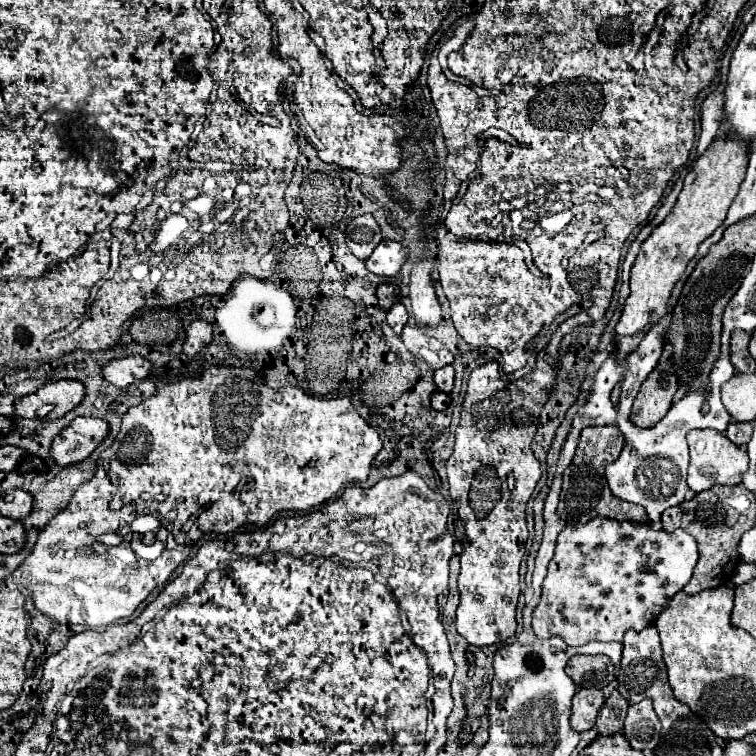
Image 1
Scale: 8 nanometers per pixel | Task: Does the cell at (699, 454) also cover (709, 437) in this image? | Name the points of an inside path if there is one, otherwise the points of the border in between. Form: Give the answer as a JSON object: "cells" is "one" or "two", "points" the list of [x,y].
{"cells":"one","points":[[707,452]]}

